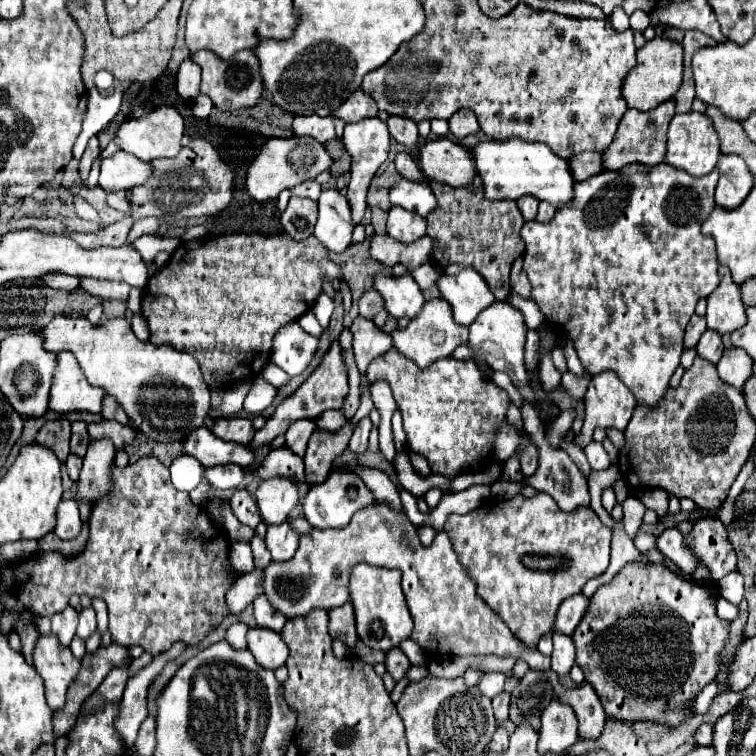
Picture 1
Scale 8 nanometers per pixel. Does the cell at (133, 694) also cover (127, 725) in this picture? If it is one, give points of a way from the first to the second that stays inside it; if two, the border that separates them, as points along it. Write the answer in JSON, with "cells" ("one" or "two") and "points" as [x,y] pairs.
{"cells":"one","points":[[130,708]]}

